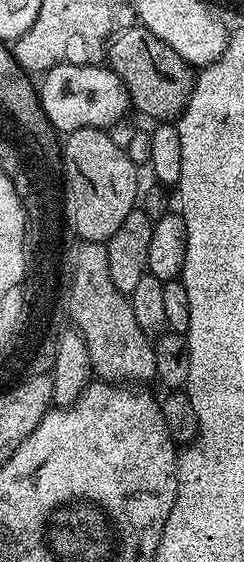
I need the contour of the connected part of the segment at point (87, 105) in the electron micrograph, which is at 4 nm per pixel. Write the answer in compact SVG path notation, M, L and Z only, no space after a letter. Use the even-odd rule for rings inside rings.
M63 63L43 72L41 79L44 80L38 83L40 104L46 117L56 126L57 132L71 133L87 127L112 129L130 111L128 90L107 65Z

